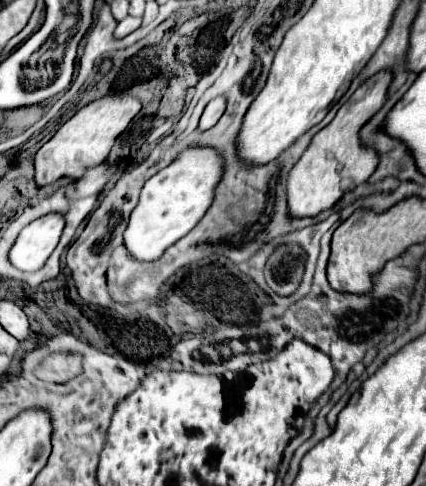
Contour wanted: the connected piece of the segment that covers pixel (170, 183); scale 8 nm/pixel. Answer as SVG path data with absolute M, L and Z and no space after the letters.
M186 147L178 153L178 157L170 165L166 165L154 177L150 177L142 187L140 203L132 211L128 229L124 231L124 245L132 253L132 257L136 257L140 261L158 259L166 251L166 247L170 247L172 243L182 239L186 233L190 233L194 229L194 225L204 217L208 207L212 205L214 189L222 181L222 175L224 175L224 157L220 155L218 149L214 149L214 147Z

